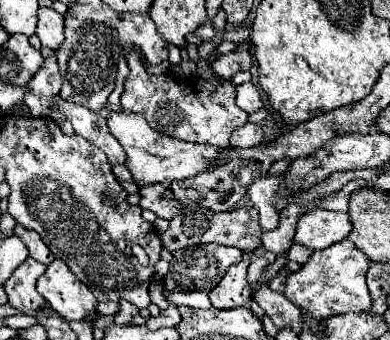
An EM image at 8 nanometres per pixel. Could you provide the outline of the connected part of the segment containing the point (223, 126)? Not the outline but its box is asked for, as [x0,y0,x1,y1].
[121,55,249,145]

